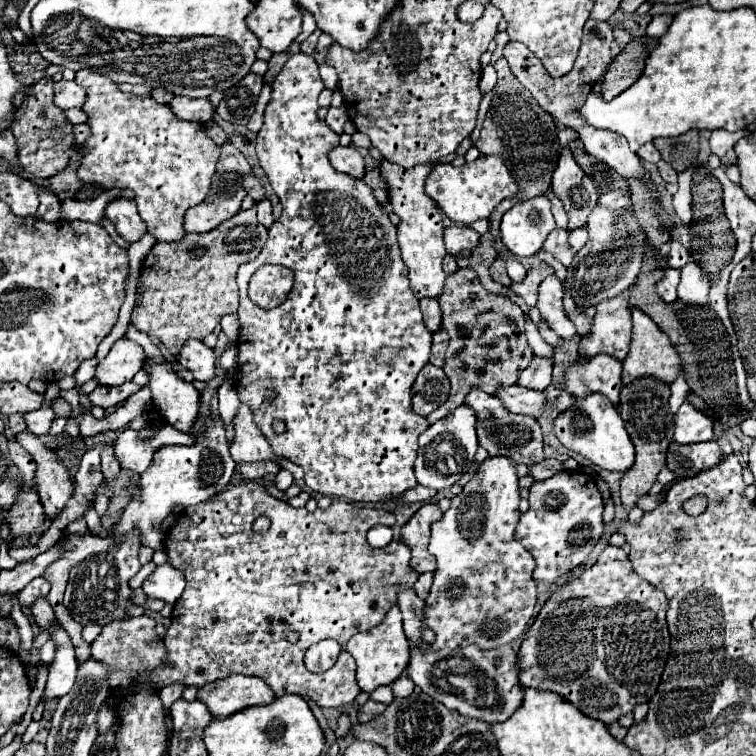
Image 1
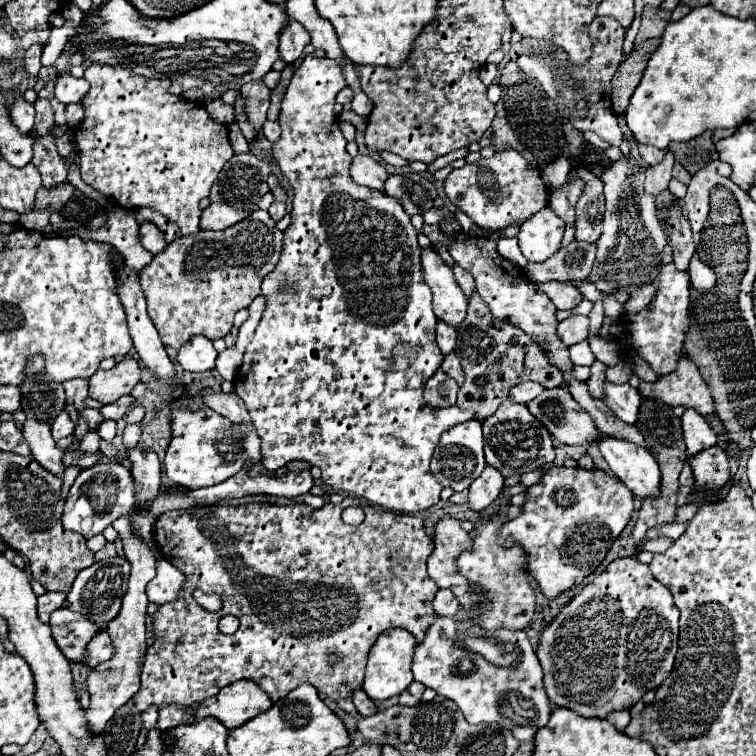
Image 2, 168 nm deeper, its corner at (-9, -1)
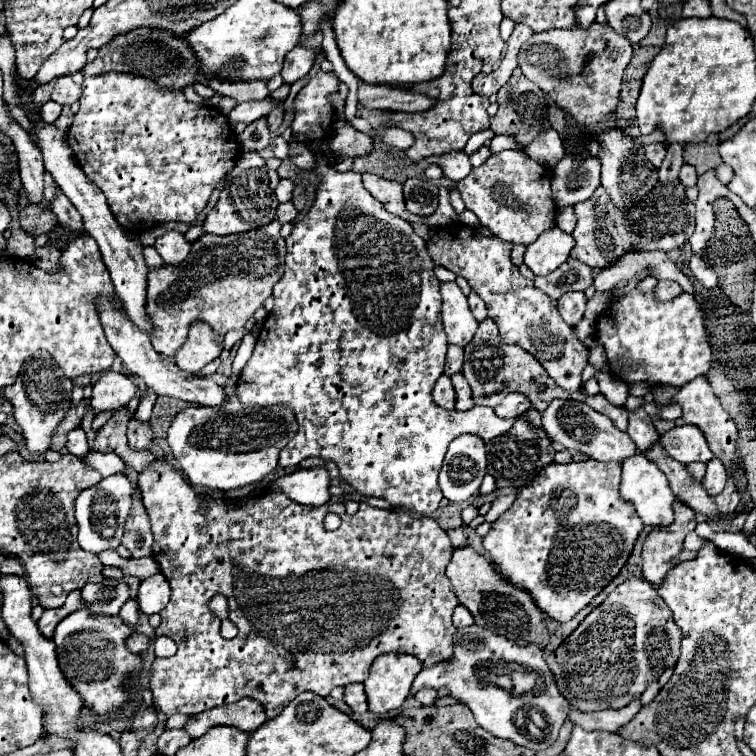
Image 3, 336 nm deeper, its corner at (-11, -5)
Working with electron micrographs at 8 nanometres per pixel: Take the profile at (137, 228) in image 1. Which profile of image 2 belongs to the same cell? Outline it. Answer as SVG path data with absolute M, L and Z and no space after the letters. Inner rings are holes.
M142 222L142 224L140 224L140 242L142 242L142 246L144 246L148 252L152 252L152 254L160 252L160 250L166 246L166 242L164 242L164 238L162 238L162 232L160 232L158 226L152 224L152 222Z

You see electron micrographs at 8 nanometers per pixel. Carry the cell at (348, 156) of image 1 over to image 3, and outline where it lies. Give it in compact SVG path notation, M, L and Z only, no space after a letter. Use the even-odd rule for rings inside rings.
M362 174L362 180L364 180L364 188L384 204L384 208L404 220L410 222L410 218L414 214L410 214L406 210L406 204L404 204L404 194L402 194L402 184L400 182L392 182L392 180L384 180L384 178L378 178L376 174Z

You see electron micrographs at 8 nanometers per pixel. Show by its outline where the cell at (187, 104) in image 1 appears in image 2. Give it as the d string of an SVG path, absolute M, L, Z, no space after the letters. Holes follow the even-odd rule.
M214 98L214 100L206 100L204 102L204 108L208 112L208 116L214 120L214 122L234 122L234 106L228 106L224 104L220 98Z

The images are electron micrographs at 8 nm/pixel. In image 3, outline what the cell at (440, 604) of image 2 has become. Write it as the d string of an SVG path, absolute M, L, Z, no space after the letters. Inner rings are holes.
M458 606L458 608L454 610L452 620L454 620L454 626L456 626L456 628L466 628L466 626L472 626L472 624L474 624L472 614L470 614L464 606Z

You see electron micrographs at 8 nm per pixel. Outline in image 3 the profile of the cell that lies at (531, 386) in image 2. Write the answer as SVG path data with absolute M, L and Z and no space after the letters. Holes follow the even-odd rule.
M508 394L496 408L496 416L500 418L516 418L516 416L522 416L526 410L530 408L528 404L528 398L526 396L520 396L520 394Z

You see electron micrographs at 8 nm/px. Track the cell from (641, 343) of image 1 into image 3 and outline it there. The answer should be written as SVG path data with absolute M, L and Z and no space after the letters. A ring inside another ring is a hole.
M702 376L702 378L696 378L692 380L688 386L682 386L680 392L674 396L674 404L682 406L684 410L684 422L686 424L692 424L696 428L702 430L702 434L706 436L706 442L712 450L712 454L722 460L722 464L726 466L726 470L732 470L738 462L738 446L736 446L736 440L738 440L738 428L734 424L734 420L728 416L728 412L724 412L724 408L720 406L716 394L712 392L712 386L708 384L708 380Z

